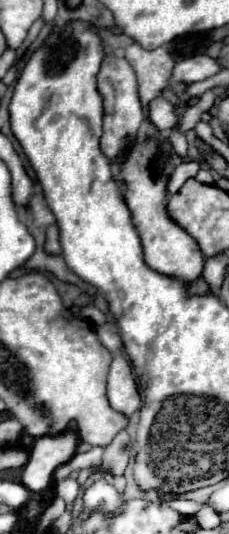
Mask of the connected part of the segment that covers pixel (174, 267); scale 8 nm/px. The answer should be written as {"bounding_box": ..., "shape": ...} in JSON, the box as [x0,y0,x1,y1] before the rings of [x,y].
{"bounding_box":[120,138,206,284],"shape":[[[152,138],[136,144],[130,150],[128,158],[120,164],[120,178],[126,184],[124,200],[138,228],[138,234],[144,246],[146,264],[160,274],[168,274],[172,278],[178,278],[190,284],[202,276],[206,258],[204,254],[200,254],[200,246],[196,246],[196,240],[184,228],[172,222],[166,214],[166,208],[164,208],[166,206],[166,182],[168,182],[170,172],[172,172],[170,150]]]}

